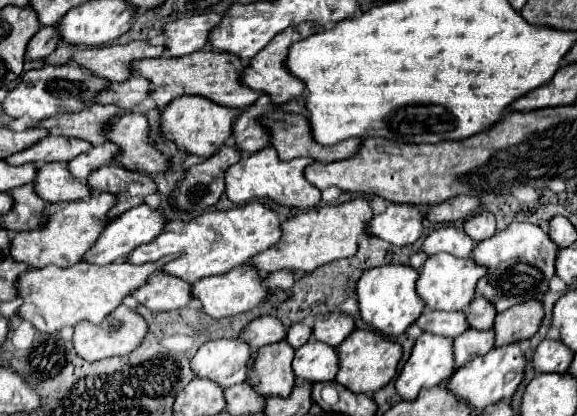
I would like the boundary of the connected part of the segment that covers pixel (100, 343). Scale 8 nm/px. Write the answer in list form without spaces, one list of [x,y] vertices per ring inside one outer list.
[[[124,304],[118,306],[102,324],[92,324],[92,322],[78,322],[74,328],[74,348],[78,352],[78,356],[86,358],[88,362],[94,360],[102,360],[108,356],[124,356],[130,354],[134,348],[138,348],[144,340],[144,336],[148,334],[148,322],[136,312],[126,308]]]

